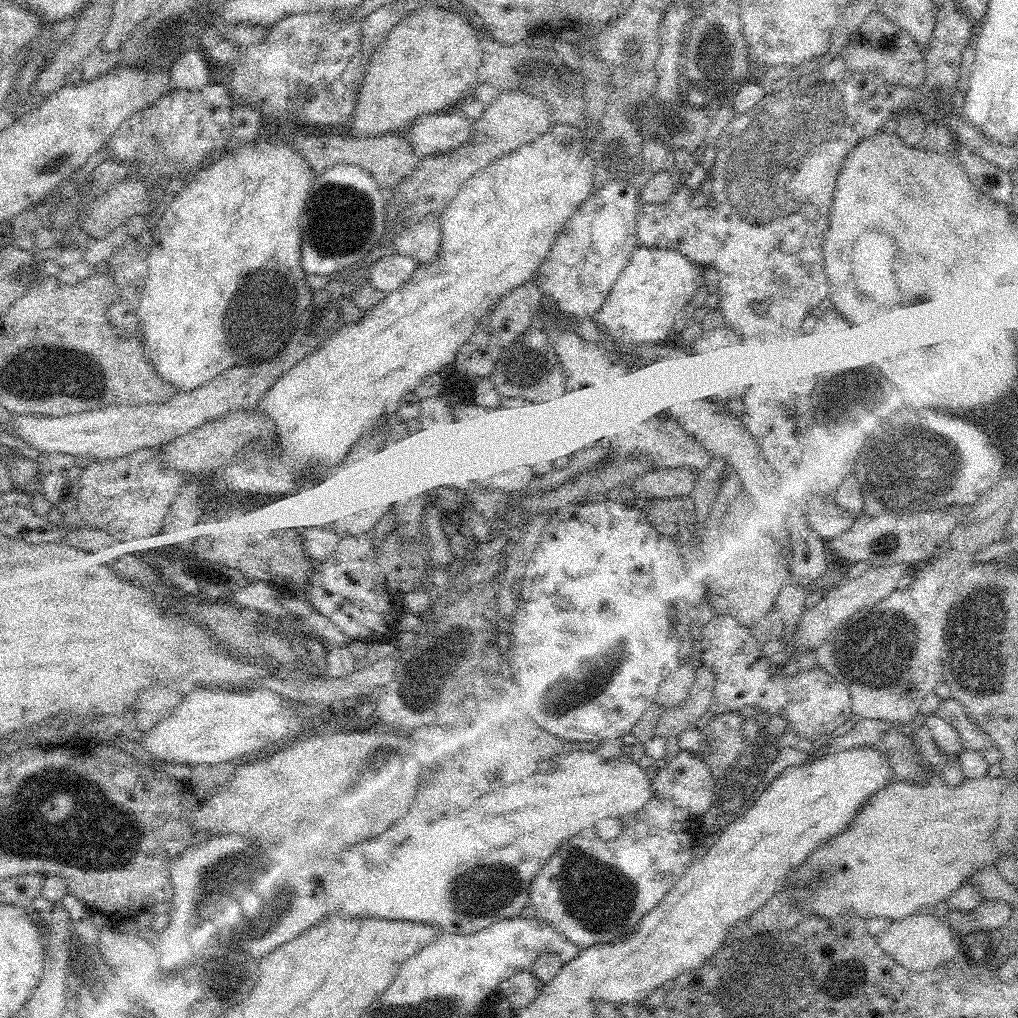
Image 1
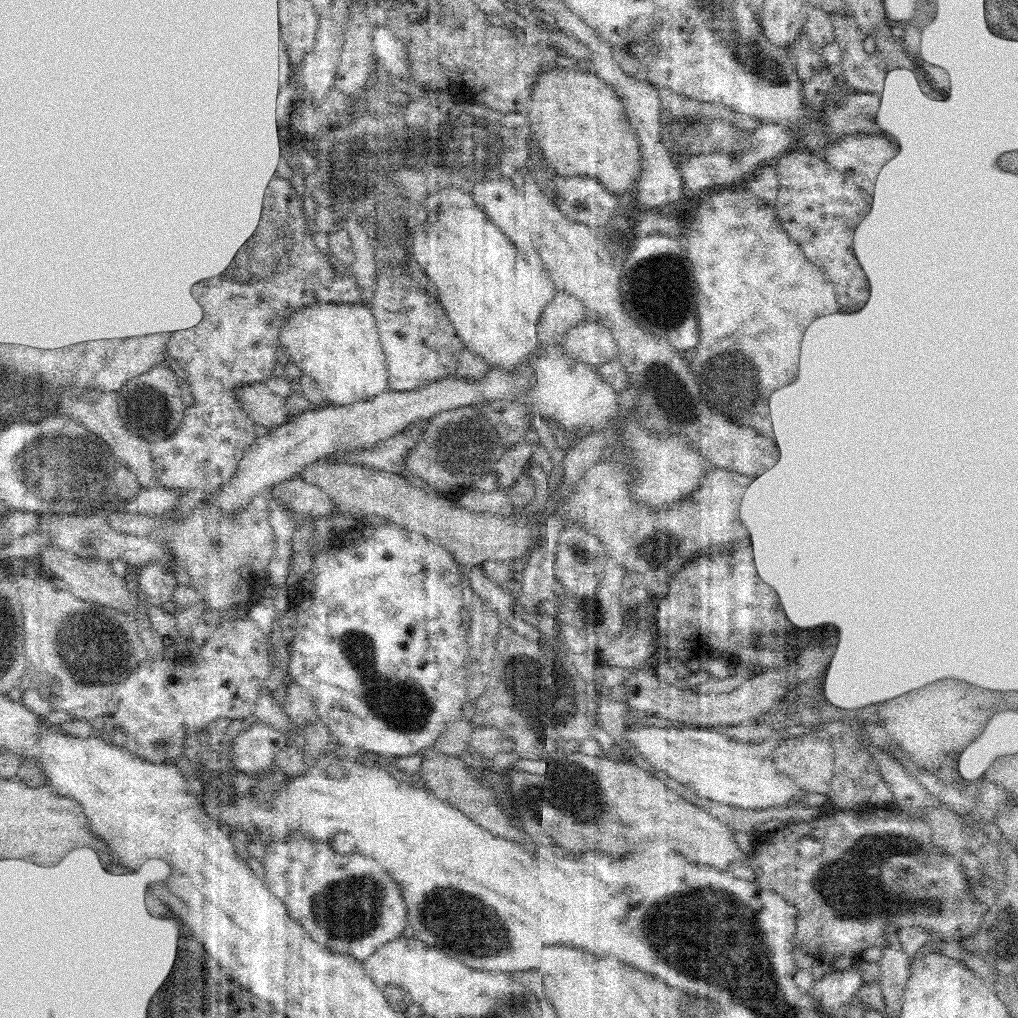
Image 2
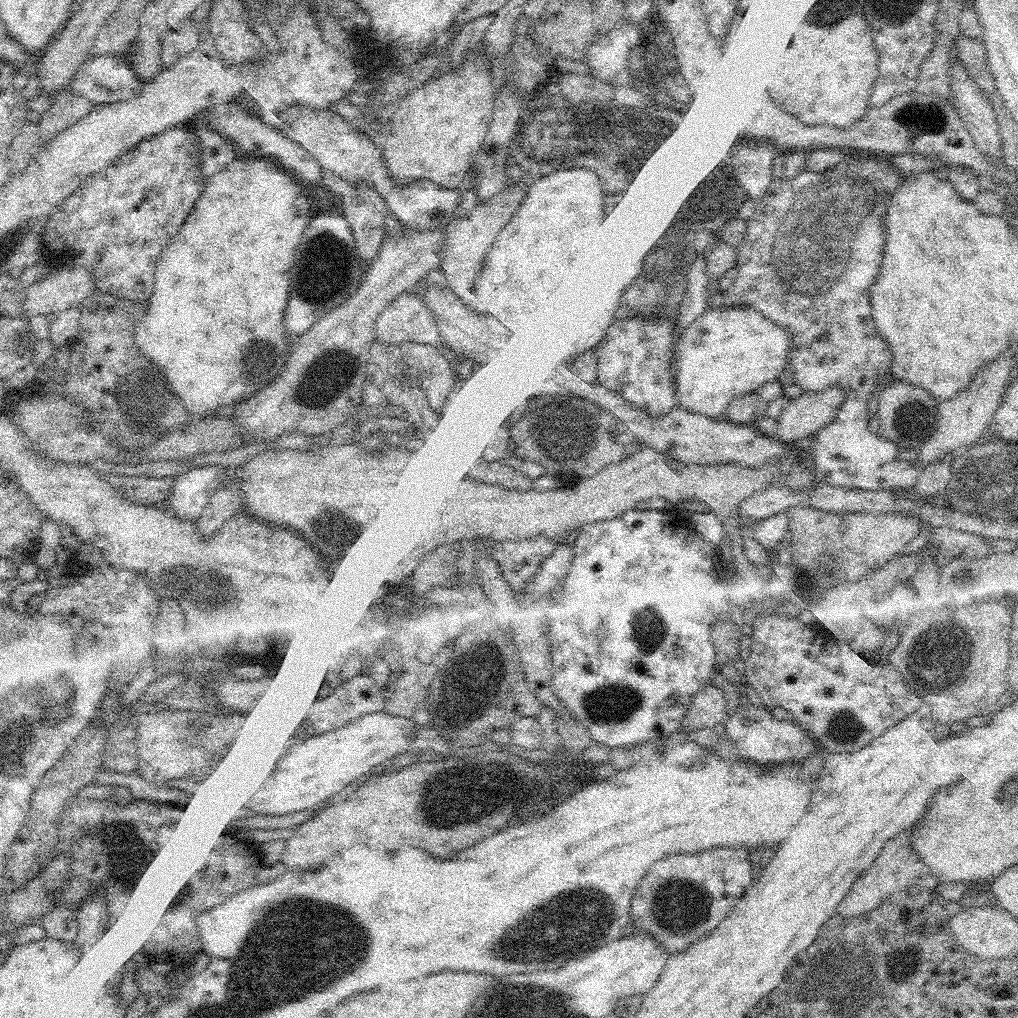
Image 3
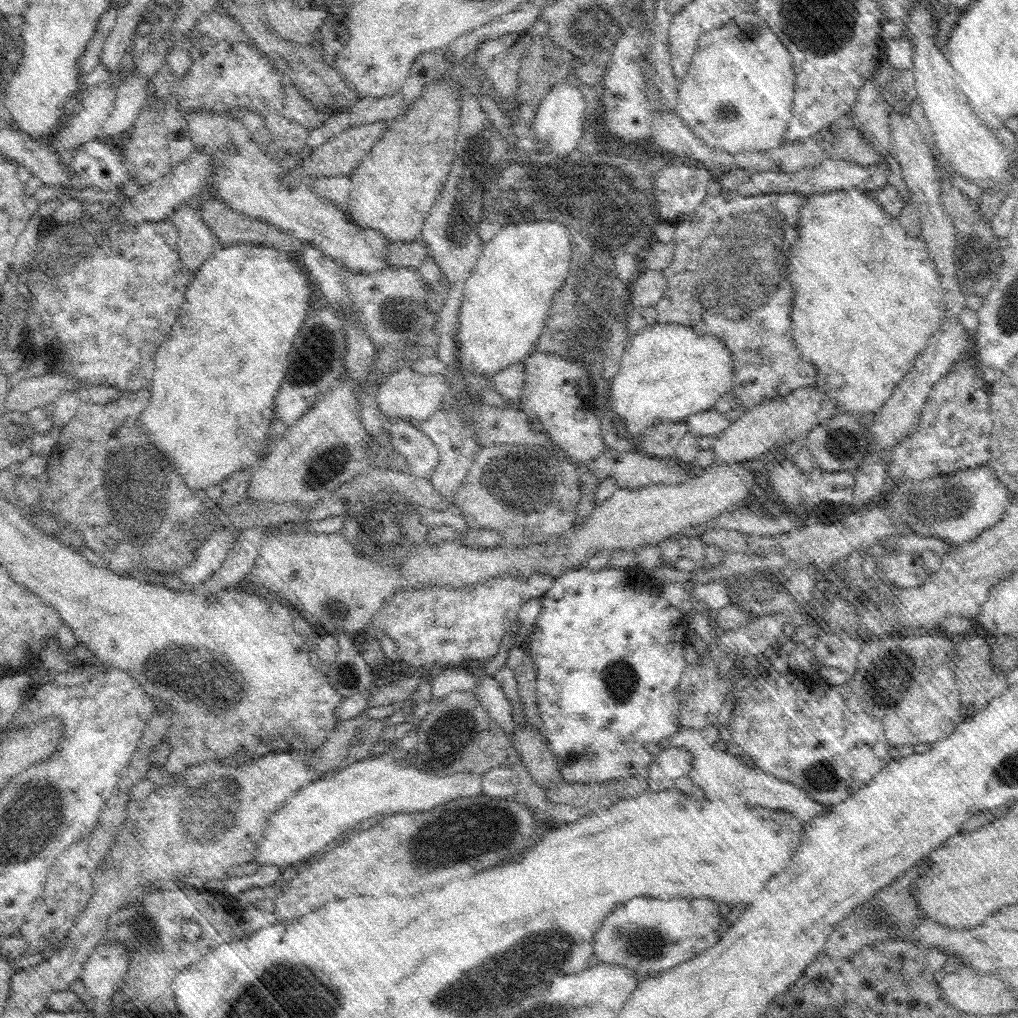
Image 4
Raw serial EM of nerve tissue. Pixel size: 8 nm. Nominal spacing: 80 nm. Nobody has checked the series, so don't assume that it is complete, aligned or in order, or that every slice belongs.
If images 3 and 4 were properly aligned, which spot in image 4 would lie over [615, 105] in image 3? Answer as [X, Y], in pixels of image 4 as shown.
[579, 160]

